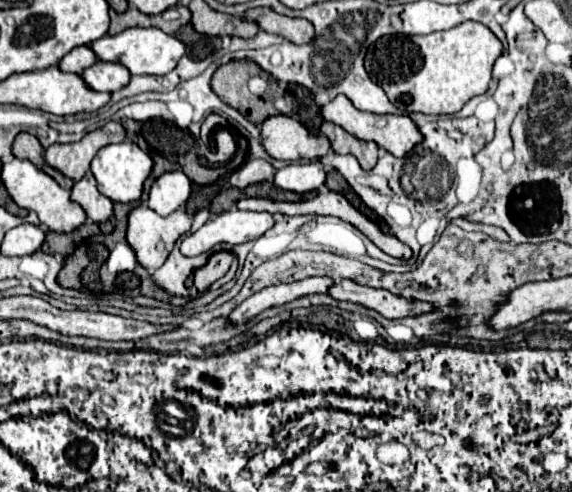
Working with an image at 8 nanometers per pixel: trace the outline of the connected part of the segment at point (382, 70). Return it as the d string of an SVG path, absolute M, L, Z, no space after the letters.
M466 21L430 35L382 37L368 47L364 67L370 79L386 91L388 99L406 113L454 115L472 97L486 93L492 65L500 53L502 43L486 25Z

